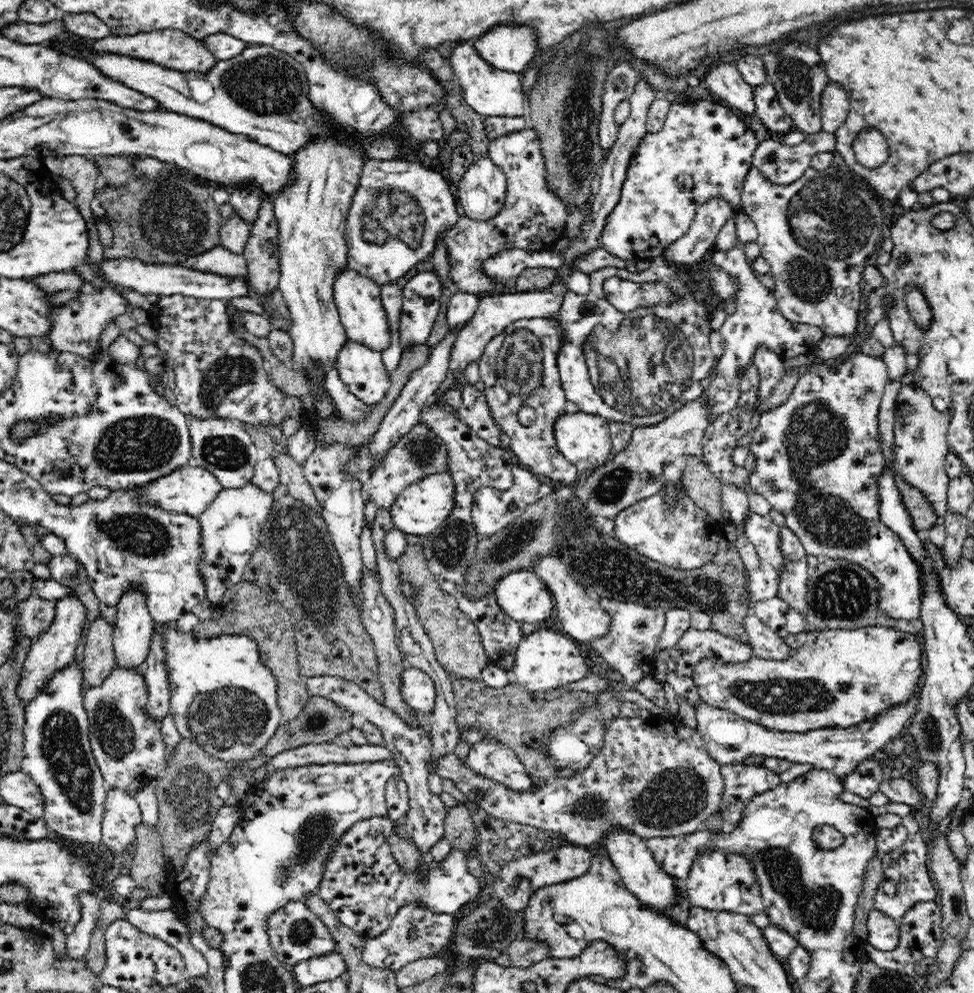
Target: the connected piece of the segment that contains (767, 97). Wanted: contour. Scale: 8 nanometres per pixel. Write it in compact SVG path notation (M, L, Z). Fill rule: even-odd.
M766 82L753 86L755 114L768 130L789 133L794 130L792 119L781 107L777 92L772 84Z

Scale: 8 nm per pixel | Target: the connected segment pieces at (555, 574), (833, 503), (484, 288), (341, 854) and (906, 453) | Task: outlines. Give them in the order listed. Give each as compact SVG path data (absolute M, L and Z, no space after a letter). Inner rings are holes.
M558 553L536 558L534 566L530 567L530 570L538 574L551 591L556 616L558 616L558 622L560 622L564 634L583 645L586 641L596 640L608 632L608 629L611 628L611 616L600 606L598 600L586 595L584 586L570 575L567 564L564 564L564 561L559 558Z
M862 288L862 300L860 300L858 313L858 326L856 326L856 337L853 338L853 343L846 349L846 352L838 358L830 358L825 361L815 361L808 365L808 373L800 375L797 384L792 389L788 400L778 408L772 408L768 412L760 414L760 423L752 430L752 441L748 446L750 453L756 457L756 465L753 473L750 473L749 483L752 492L762 494L771 504L771 508L775 508L778 512L784 515L786 520L785 526L794 531L799 541L804 546L804 551L807 554L818 557L820 559L844 559L850 564L864 567L868 572L871 572L879 582L878 592L878 608L882 609L890 618L898 619L899 621L909 622L920 616L920 607L922 606L923 598L923 567L919 566L919 560L912 559L912 554L907 549L906 544L902 541L898 534L892 533L891 530L879 519L879 494L877 487L877 478L882 477L885 472L888 461L884 458L882 442L880 442L879 433L879 414L882 396L885 394L886 384L888 382L888 371L884 362L883 353L880 356L872 356L872 354L864 354L860 352L860 346L868 340L874 338L872 329L868 329L865 316L868 312L869 296L873 290Z
M534 128L495 138L487 147L487 157L504 171L507 178L504 206L488 222L460 217L443 238L448 251L450 278L454 285L458 284L456 290L474 295L505 291L497 289L495 282L485 274L484 260L496 256L498 252L516 248L534 252L553 251L556 241L564 236L569 215L568 205L548 189L544 155Z
M388 815L356 822L351 827L350 832L344 834L339 844L331 850L331 857L325 866L321 887L317 893L322 900L326 901L326 905L335 912L340 922L354 930L364 940L376 938L376 936L382 934L391 925L391 920L396 916L396 912L405 904L424 903L423 906L426 906L428 910L435 911L436 914L454 915L462 910L464 905L468 907L474 902L478 902L477 897L481 893L478 879L468 871L466 865L466 860L471 856L468 851L454 847L439 863L430 860L427 864L427 880L426 882L420 882L420 880L416 880L416 871L402 871L400 865L396 863L387 841L393 833L394 822Z
M902 384L896 397L895 425L893 435L895 438L893 454L896 461L895 468L904 480L924 494L925 500L933 508L933 512L942 520L947 512L947 490L950 479L945 471L946 456L952 451L947 441L947 432L950 415L939 412L932 405L932 399L926 391L915 384Z

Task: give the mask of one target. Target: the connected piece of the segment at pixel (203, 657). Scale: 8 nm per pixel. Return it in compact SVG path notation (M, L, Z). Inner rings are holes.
M170 621L164 626L164 664L171 690L169 710L180 738L198 743L206 754L220 761L247 761L262 755L264 746L279 729L282 720L275 675L261 662L259 646L254 639L244 634L195 638L192 631L181 633L176 621Z

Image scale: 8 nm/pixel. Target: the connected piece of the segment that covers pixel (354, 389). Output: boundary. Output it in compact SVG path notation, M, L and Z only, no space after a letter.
M348 339L336 359L335 369L350 392L366 405L380 403L388 392L389 372L384 366L381 352L357 345Z

